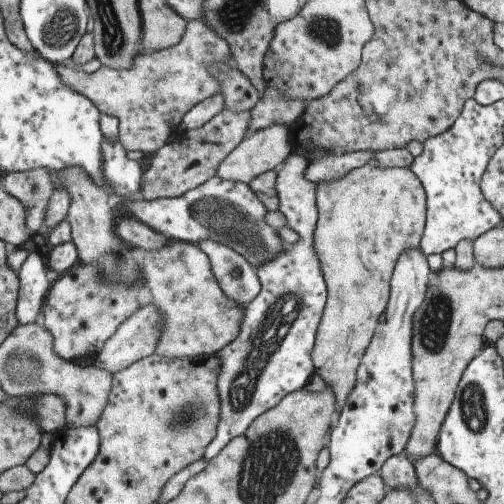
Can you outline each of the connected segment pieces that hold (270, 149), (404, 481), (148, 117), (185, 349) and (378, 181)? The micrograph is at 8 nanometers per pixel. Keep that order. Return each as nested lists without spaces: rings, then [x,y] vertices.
[[[272,125],[261,131],[252,131],[230,154],[227,154],[218,165],[216,175],[230,181],[250,184],[257,176],[266,171],[278,169],[292,155],[291,142],[287,126]]]
[[[404,452],[389,458],[383,464],[380,475],[388,490],[406,489],[414,491],[419,484],[415,466]]]
[[[201,20],[187,25],[182,40],[176,46],[138,54],[128,70],[102,66],[89,74],[63,63],[55,67],[64,86],[84,95],[101,113],[118,118],[119,139],[127,151],[138,150],[152,156],[166,144],[168,136],[176,132],[183,116],[191,108],[219,92],[219,82],[209,68],[231,64],[230,56],[228,42]]]
[[[173,240],[172,243],[160,250],[140,252],[139,257],[144,286],[146,285],[150,289],[153,305],[156,305],[161,312],[161,321],[163,322],[163,330],[155,350],[156,353],[169,359],[207,358],[229,345],[237,337],[245,306],[237,305],[224,294],[211,271],[211,262],[208,256],[199,246]]]
[[[372,160],[337,181],[329,179],[328,183],[315,185],[319,215],[313,234],[313,246],[323,270],[327,303],[321,316],[311,359],[316,374],[333,390],[336,411],[340,413],[355,387],[361,358],[376,332],[380,316],[386,310],[396,261],[404,251],[421,246],[427,218],[427,198],[423,184],[412,170],[398,167],[380,169]]]

